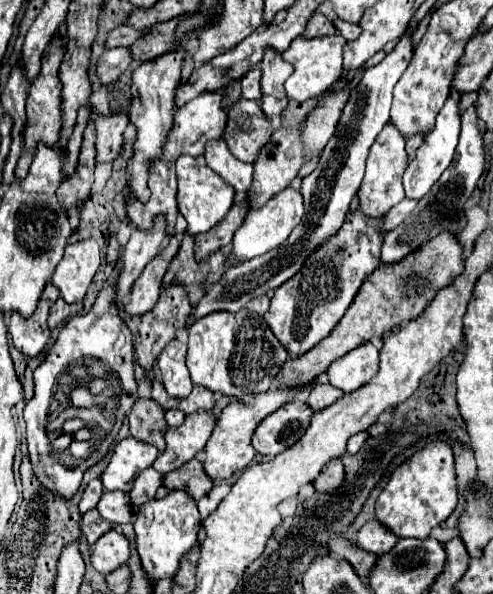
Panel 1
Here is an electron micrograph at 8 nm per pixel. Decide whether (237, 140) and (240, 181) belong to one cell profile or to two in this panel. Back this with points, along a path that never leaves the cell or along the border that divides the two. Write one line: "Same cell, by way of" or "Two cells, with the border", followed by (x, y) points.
Two cells, with the border (223, 137), (230, 152), (238, 160), (253, 163)

